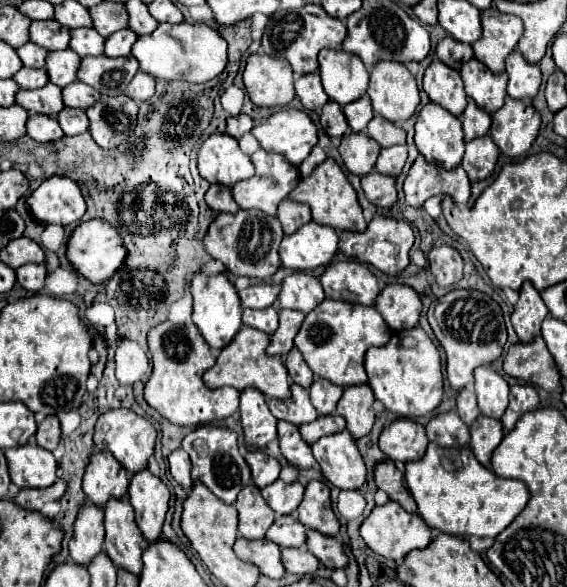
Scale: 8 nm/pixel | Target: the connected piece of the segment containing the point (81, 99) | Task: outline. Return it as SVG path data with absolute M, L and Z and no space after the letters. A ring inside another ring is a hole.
M75 81L63 89L63 101L67 107L79 107L79 109L89 109L93 103L101 99L101 93L81 81Z

